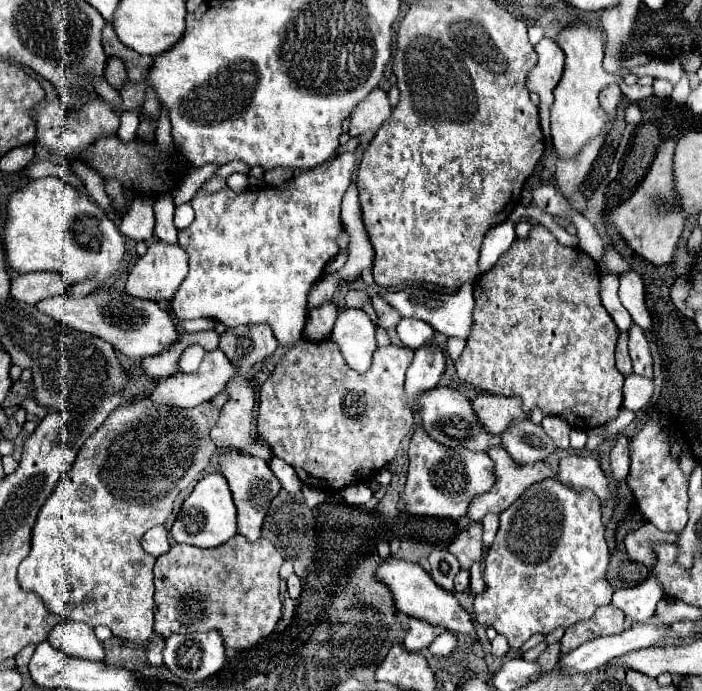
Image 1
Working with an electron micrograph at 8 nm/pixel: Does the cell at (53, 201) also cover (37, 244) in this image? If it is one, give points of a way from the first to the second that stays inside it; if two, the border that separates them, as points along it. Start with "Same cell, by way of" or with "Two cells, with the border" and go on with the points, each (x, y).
Same cell, by way of (40, 221)

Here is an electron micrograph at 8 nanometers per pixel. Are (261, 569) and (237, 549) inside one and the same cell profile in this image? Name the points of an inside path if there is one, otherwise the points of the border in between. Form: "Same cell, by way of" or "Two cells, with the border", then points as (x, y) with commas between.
Same cell, by way of (257, 568)

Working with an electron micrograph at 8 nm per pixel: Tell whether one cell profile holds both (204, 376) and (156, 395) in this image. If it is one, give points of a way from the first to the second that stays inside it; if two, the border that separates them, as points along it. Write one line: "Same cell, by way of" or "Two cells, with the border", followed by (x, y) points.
Same cell, by way of (169, 395)

